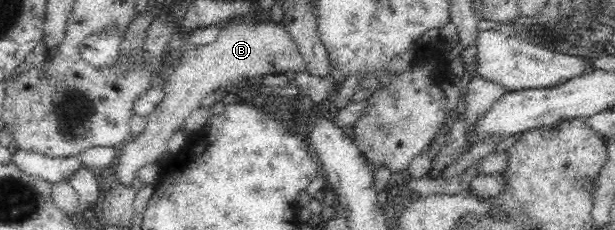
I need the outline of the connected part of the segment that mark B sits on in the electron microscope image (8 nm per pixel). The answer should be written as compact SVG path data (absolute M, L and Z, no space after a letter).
M242 18L230 19L223 28L220 29L217 39L207 45L196 46L190 42L186 42L182 51L183 55L178 60L168 76L168 81L163 87L164 96L160 104L146 117L146 125L140 135L132 137L128 142L121 146L121 152L118 156L118 164L114 170L114 178L119 186L128 186L132 188L134 180L138 176L141 168L148 163L157 163L157 158L163 152L168 153L167 144L172 135L182 126L184 119L193 111L201 107L203 98L218 90L234 88L242 83L246 84L246 80L256 79L264 75L288 75L293 77L294 74L305 72L305 62L297 44L294 40L290 40L285 28L276 23L252 24L242 22Z

